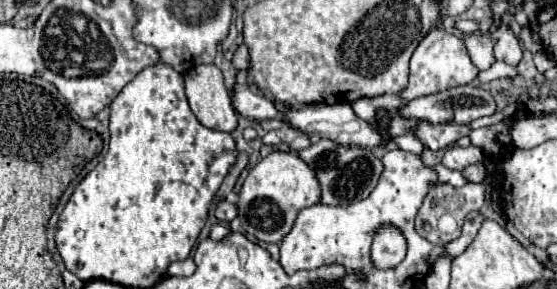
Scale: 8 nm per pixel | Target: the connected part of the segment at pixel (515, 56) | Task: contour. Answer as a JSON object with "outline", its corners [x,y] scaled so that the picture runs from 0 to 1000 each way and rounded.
{"outline":[[[885,55],[885,76],[889,76],[889,104],[882,104],[882,131],[889,138],[889,159],[885,159],[889,208],[928,228],[939,201],[939,166],[932,131],[917,104],[917,90],[907,83],[899,62]]]}

